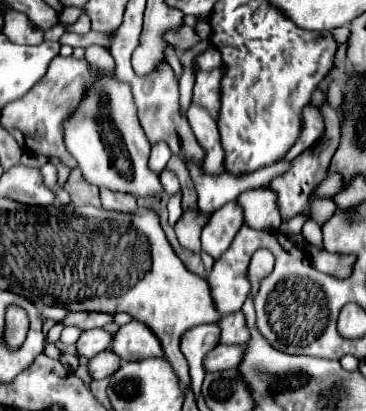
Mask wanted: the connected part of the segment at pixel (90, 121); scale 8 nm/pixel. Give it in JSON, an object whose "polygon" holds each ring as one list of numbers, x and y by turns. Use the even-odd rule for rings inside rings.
{"polygon":[[91,45,85,51,85,59,95,65,99,69,99,79,93,83,91,91,87,93,85,101,79,105,79,109,73,113,73,117,69,117,69,121,65,123,65,145,69,149,69,153,77,159,79,169,85,177,85,181,89,181,91,185,97,187,105,187,109,191,121,191,121,193,133,193,135,197,149,197,149,195,165,195,165,191,161,189,161,181,159,181,159,173,149,169,149,153,151,153,151,143,147,141,139,121,137,121,137,113,135,113,135,103,133,103,133,95,131,95,131,87,125,83,119,83,111,77,113,71,113,57,109,55,107,47,101,45],[109,121,113,131,121,137,123,145,129,151,129,159,131,159,131,167,133,167,133,175,129,179,125,179,111,161,111,143,105,141,103,137,103,123]]}

